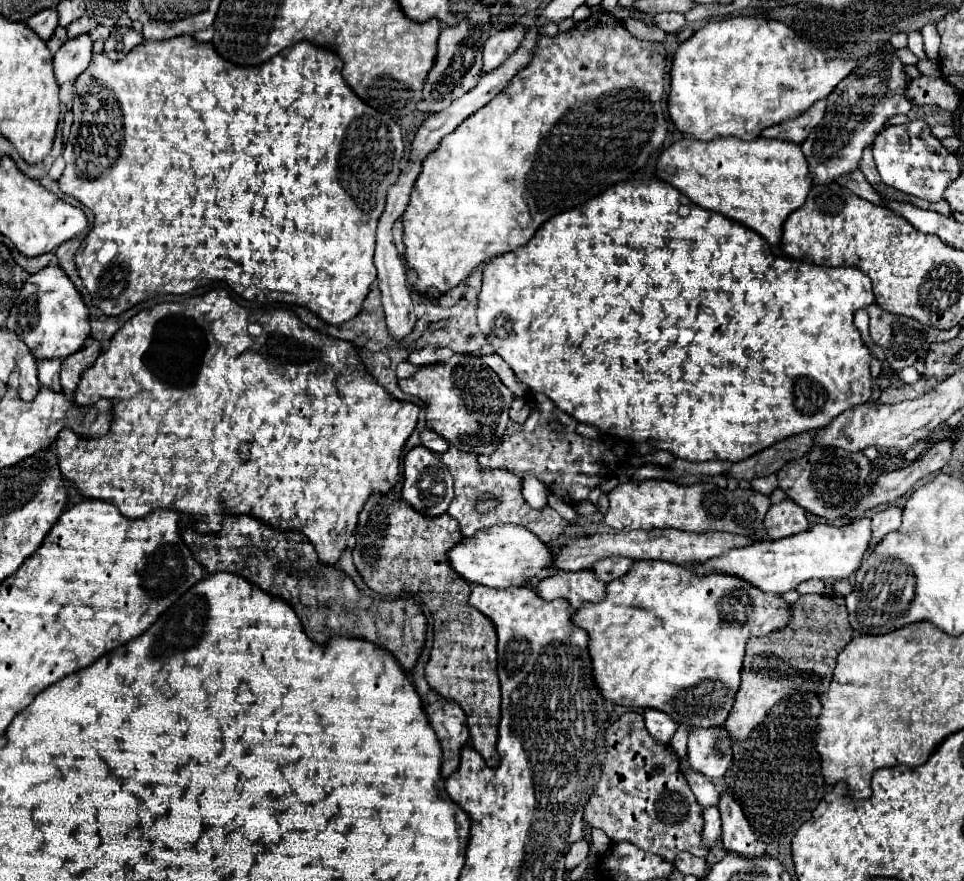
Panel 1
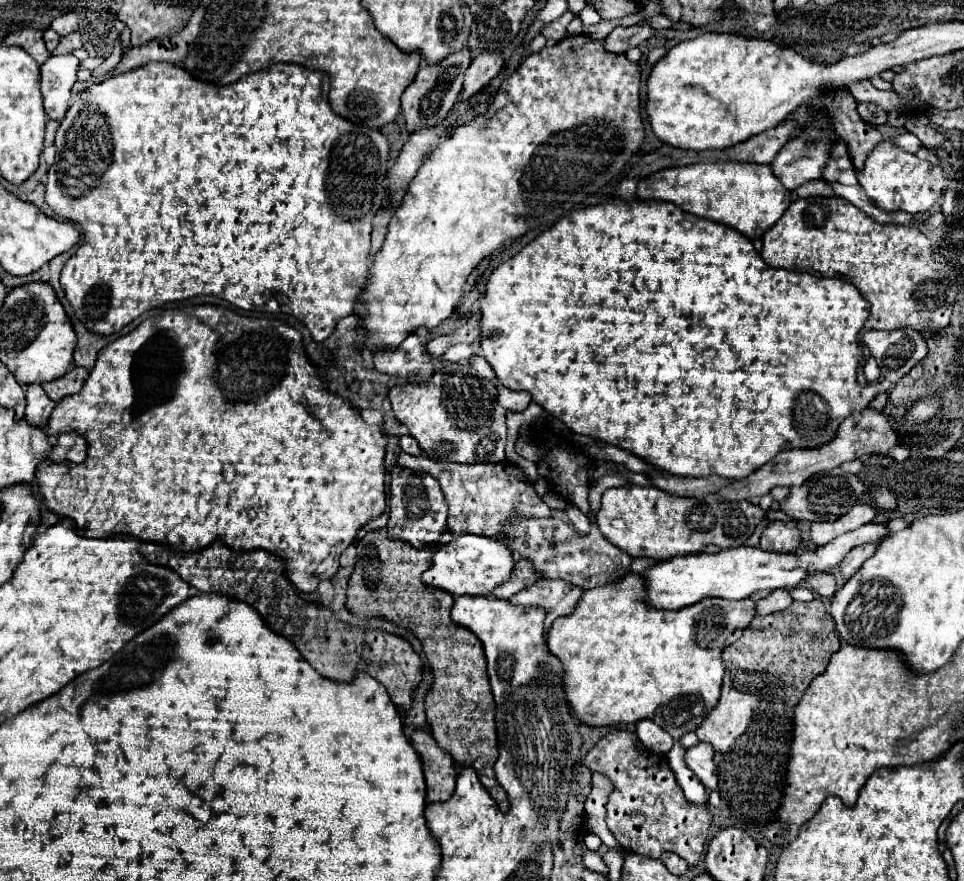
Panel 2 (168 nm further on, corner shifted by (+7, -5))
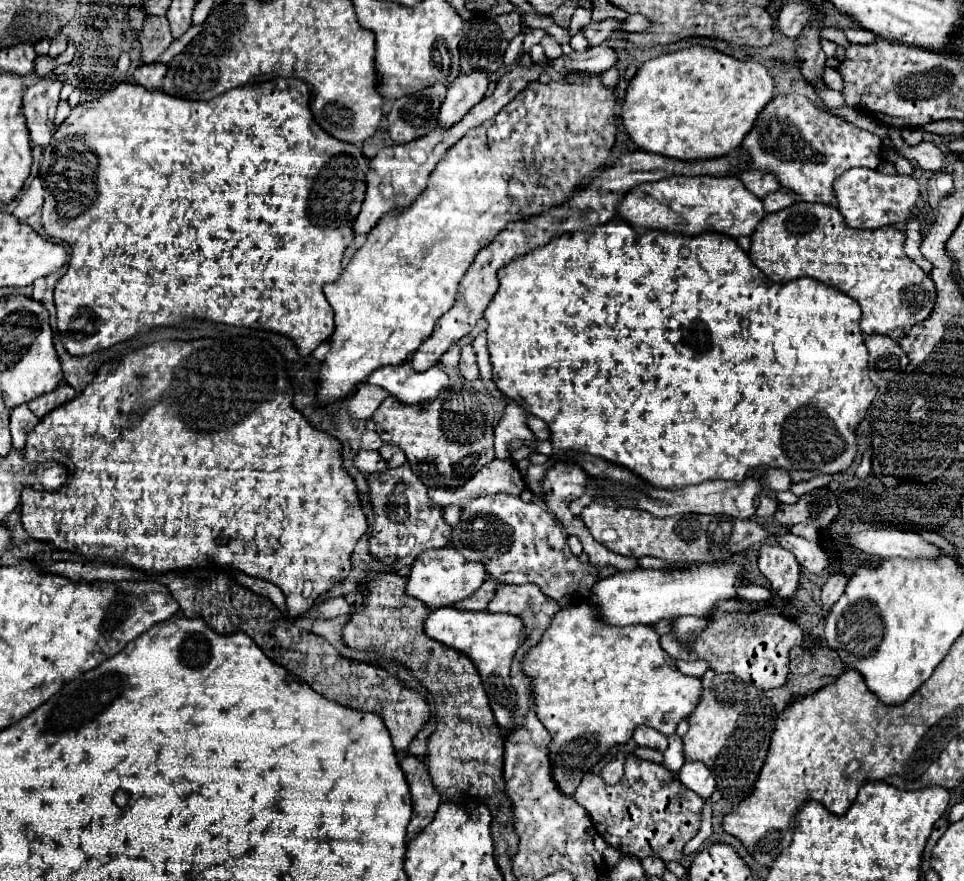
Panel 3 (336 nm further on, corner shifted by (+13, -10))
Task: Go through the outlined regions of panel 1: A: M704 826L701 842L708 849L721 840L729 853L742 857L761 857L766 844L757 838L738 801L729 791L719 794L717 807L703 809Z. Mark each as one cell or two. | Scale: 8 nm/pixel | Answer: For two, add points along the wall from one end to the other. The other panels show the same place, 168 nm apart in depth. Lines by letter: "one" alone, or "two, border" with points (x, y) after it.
A: two, border (717, 807), (721, 823), (721, 839)

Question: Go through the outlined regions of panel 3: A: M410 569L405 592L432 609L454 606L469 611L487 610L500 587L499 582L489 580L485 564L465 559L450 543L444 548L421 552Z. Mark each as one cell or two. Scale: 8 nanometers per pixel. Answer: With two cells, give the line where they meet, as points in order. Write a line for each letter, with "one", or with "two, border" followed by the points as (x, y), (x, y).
A: two, border (488, 580), (472, 594), (453, 605)

